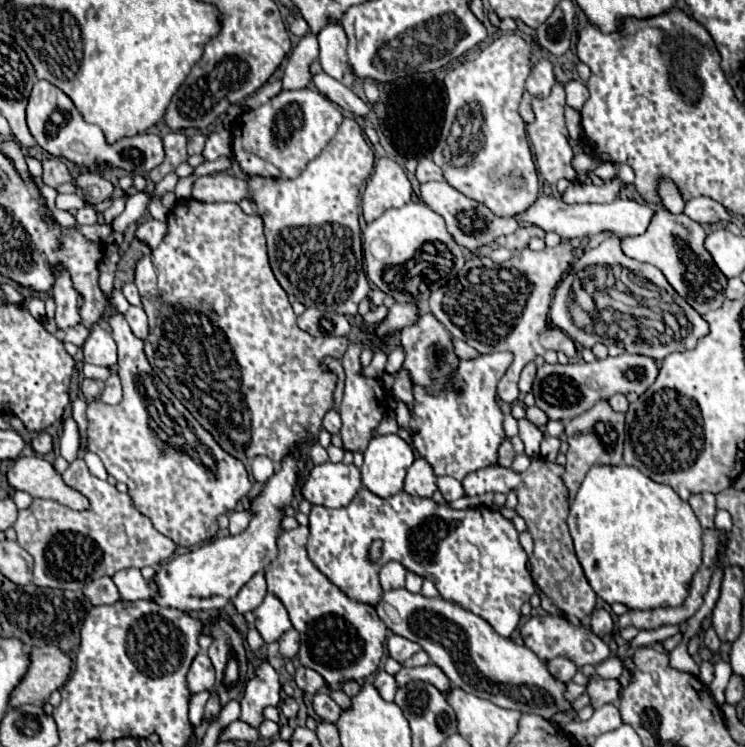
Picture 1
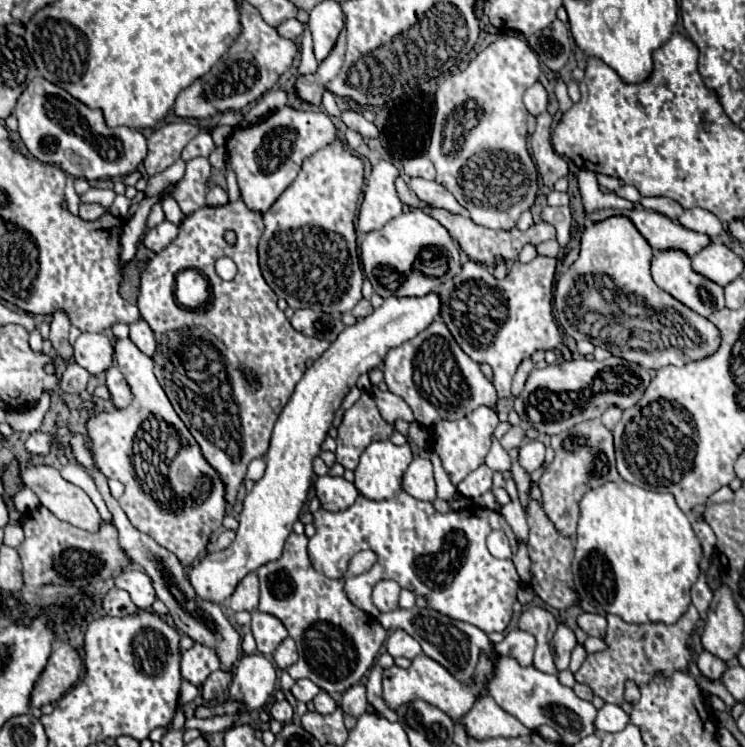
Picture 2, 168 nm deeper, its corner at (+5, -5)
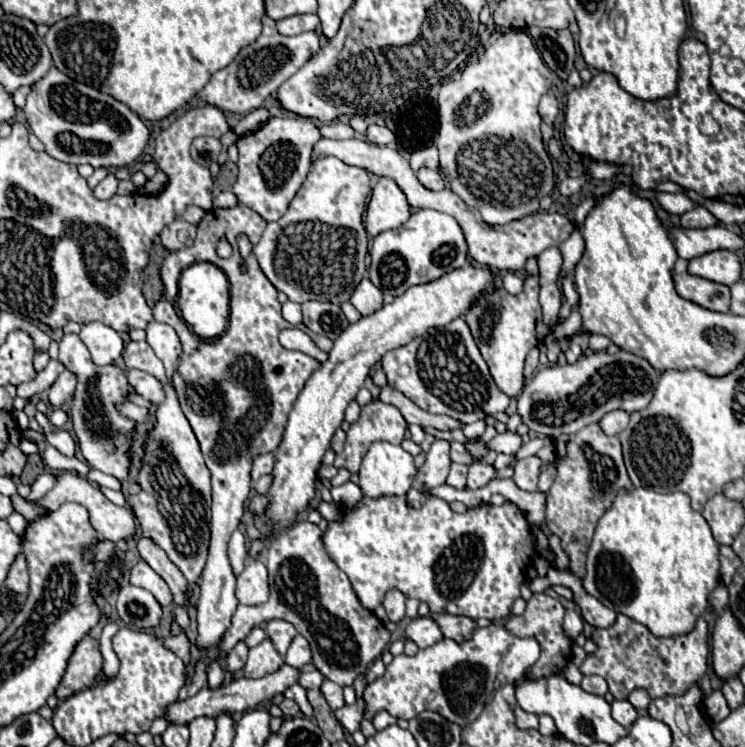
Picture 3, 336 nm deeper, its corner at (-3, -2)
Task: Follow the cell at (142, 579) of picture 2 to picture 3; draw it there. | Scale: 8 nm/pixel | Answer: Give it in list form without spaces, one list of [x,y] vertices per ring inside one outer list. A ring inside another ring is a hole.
[[[139,560],[133,566],[133,570],[131,570],[131,584],[149,590],[163,608],[173,604],[173,594],[171,594],[167,582],[145,560]]]

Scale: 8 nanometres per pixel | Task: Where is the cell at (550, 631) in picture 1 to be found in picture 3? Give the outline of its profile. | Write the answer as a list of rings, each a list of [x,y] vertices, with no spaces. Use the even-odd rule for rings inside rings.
[[[501,624],[475,628],[471,632],[471,640],[463,642],[443,638],[439,644],[419,650],[415,656],[395,656],[385,668],[385,674],[367,684],[363,694],[363,718],[373,720],[377,712],[387,710],[395,718],[411,720],[423,710],[433,710],[463,728],[481,714],[485,702],[491,700],[499,686],[521,680],[525,670],[535,664],[537,658],[537,640],[517,638]]]

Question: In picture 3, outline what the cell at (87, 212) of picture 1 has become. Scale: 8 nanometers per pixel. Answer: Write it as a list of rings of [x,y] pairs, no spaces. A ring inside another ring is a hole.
[[[107,174],[107,178],[105,180],[101,180],[97,186],[95,186],[95,196],[99,198],[99,200],[107,200],[107,198],[111,198],[115,192],[117,192],[117,184],[119,184],[119,180],[115,178],[115,174]]]

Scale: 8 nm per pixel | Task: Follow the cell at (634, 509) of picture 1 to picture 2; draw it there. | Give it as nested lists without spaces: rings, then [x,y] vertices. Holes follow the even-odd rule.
[[[607,481],[587,491],[579,501],[581,517],[575,537],[573,577],[583,601],[599,605],[605,613],[619,615],[627,623],[675,623],[689,607],[689,591],[699,577],[701,545],[689,517],[677,507],[671,493],[645,491],[627,481]]]

